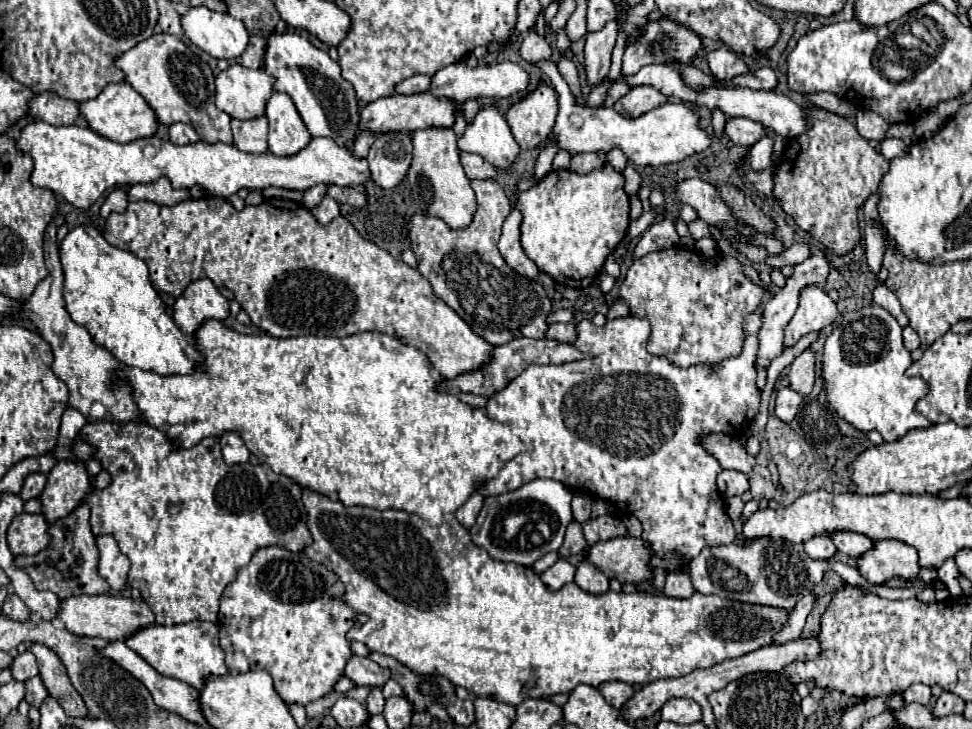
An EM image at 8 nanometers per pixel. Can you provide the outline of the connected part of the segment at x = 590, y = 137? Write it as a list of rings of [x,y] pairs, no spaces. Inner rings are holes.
[[[542,61],[536,63],[554,83],[556,93],[560,95],[560,113],[554,125],[554,143],[560,151],[568,151],[572,157],[580,153],[608,153],[610,149],[620,149],[628,161],[638,167],[644,165],[668,165],[678,163],[692,153],[700,153],[710,147],[710,137],[698,127],[696,113],[684,103],[664,103],[640,117],[622,117],[614,109],[606,107],[588,107],[578,105],[574,95],[568,89],[568,83],[562,79],[556,63]]]

